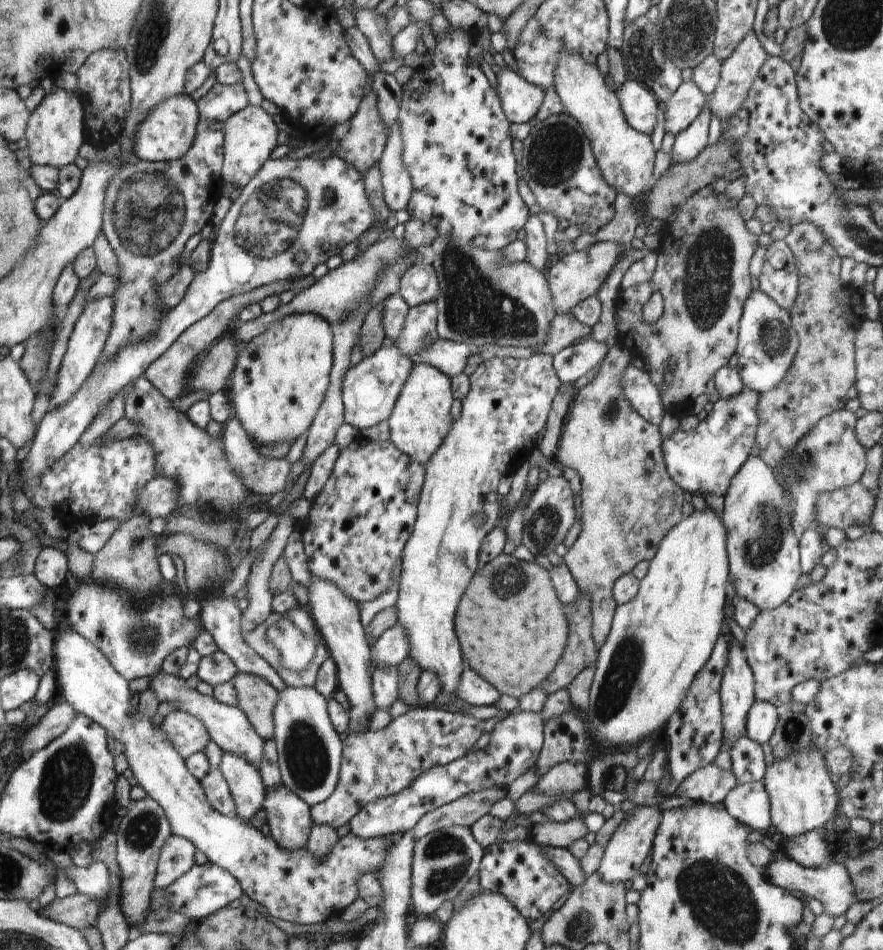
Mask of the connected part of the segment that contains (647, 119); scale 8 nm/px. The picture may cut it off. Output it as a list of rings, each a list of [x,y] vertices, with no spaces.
[[[628,78],[615,90],[615,95],[626,122],[639,133],[651,135],[656,124],[656,110],[661,106],[653,92],[645,84]]]

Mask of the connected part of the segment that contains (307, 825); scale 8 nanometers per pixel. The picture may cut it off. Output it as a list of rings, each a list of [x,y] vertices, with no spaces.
[[[284,785],[266,789],[262,803],[271,835],[278,846],[297,849],[307,844],[313,825],[311,807]]]

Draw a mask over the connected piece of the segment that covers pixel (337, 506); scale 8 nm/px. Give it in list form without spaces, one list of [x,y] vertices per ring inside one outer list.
[[[390,440],[383,442],[364,442],[364,444],[353,441],[351,444],[348,444],[348,447],[340,449],[339,457],[336,459],[328,480],[324,483],[318,496],[311,501],[311,507],[308,513],[308,528],[306,528],[306,531],[302,534],[303,547],[309,568],[308,571],[312,575],[332,581],[339,589],[342,589],[342,592],[345,592],[356,602],[375,600],[380,594],[387,592],[392,583],[392,568],[394,568],[394,564],[400,560],[406,541],[409,539],[415,525],[415,520],[417,519],[417,506],[424,479],[425,466],[412,460],[409,456],[406,456],[406,454],[399,452],[398,448],[396,448]]]

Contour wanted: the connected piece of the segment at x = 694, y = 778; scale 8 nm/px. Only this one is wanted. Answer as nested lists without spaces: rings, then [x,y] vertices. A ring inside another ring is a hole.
[[[714,762],[690,774],[678,788],[676,795],[695,801],[697,804],[715,806],[723,803],[728,792],[737,786],[730,770],[720,769]]]

